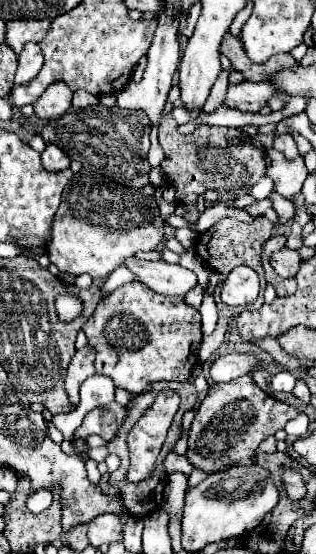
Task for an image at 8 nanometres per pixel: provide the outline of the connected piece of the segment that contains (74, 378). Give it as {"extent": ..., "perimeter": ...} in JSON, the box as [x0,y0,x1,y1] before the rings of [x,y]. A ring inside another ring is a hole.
{"extent":[65,347,95,403],"perimeter":[[[83,347],[79,351],[75,351],[71,363],[69,363],[69,369],[67,369],[67,379],[65,379],[65,389],[67,389],[67,395],[73,403],[77,403],[77,395],[79,395],[79,387],[81,383],[95,373],[95,351],[93,347]]]}

